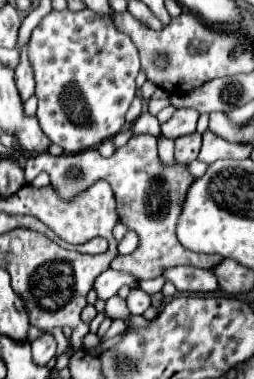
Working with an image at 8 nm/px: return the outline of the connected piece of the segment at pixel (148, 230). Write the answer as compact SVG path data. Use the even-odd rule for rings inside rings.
M149 132L135 134L125 146L117 148L117 152L109 158L103 158L95 148L77 152L77 154L63 154L63 156L51 156L47 152L31 156L25 164L25 180L31 182L43 170L51 178L49 182L51 188L87 188L89 184L97 180L109 182L109 186L113 188L115 200L117 200L119 222L123 222L129 230L137 232L139 236L139 246L135 248L135 254L127 254L119 258L119 270L131 272L139 280L149 280L149 278L161 276L165 268L173 268L173 266L189 264L189 266L213 270L217 264L221 264L223 256L189 252L179 244L175 236L177 218L181 214L179 200L181 204L185 202L185 192L189 190L189 184L193 182L195 176L191 176L187 166L183 164L165 166L159 160L157 142L153 134ZM73 166L83 172L83 178L67 180L67 170L71 170Z

